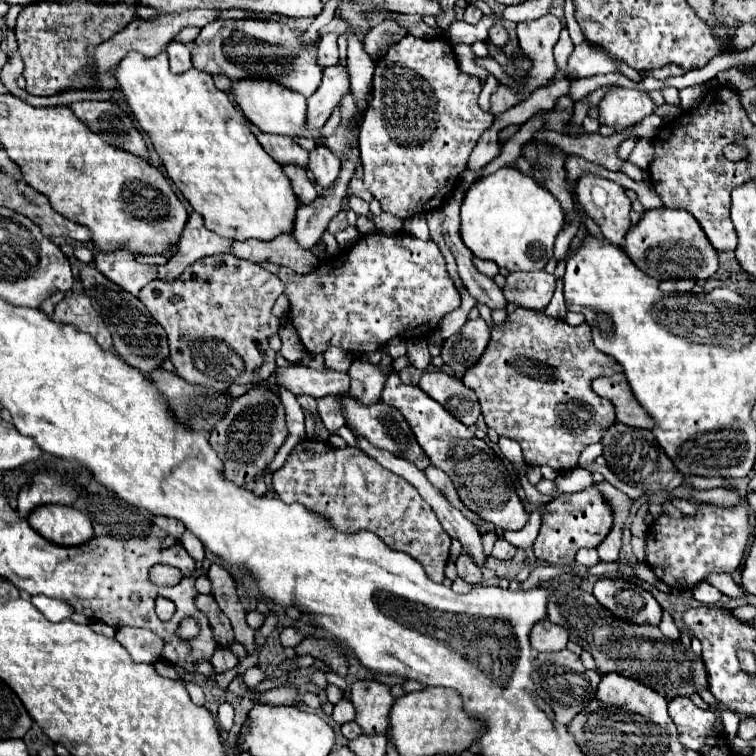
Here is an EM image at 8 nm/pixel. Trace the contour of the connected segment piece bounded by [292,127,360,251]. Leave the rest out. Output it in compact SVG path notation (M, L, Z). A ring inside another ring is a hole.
M354 127L352 131L352 143L354 143L354 155L342 163L342 171L336 179L336 185L328 191L324 191L316 203L310 203L310 205L302 205L298 211L296 211L296 221L294 221L294 231L292 231L292 237L296 239L296 243L304 249L312 249L316 243L320 243L322 239L322 233L326 231L330 219L342 209L342 197L346 197L346 187L354 175L354 169L356 165L360 163L360 157L358 157L358 149L356 149L356 135L358 135L358 129Z

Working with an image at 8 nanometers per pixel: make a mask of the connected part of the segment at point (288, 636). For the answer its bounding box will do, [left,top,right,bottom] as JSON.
[280,627,304,647]

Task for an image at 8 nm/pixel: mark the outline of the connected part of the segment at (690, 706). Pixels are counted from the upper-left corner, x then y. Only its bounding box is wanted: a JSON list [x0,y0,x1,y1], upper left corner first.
[668,697,716,751]

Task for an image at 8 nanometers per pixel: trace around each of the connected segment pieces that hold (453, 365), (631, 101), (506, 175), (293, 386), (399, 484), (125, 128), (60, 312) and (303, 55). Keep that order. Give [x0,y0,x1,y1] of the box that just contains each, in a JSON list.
[[440,319,490,377],[598,87,656,131],[460,167,566,271],[274,367,350,397],[272,439,450,583],[68,101,148,159],[50,293,112,349],[192,19,322,97]]

